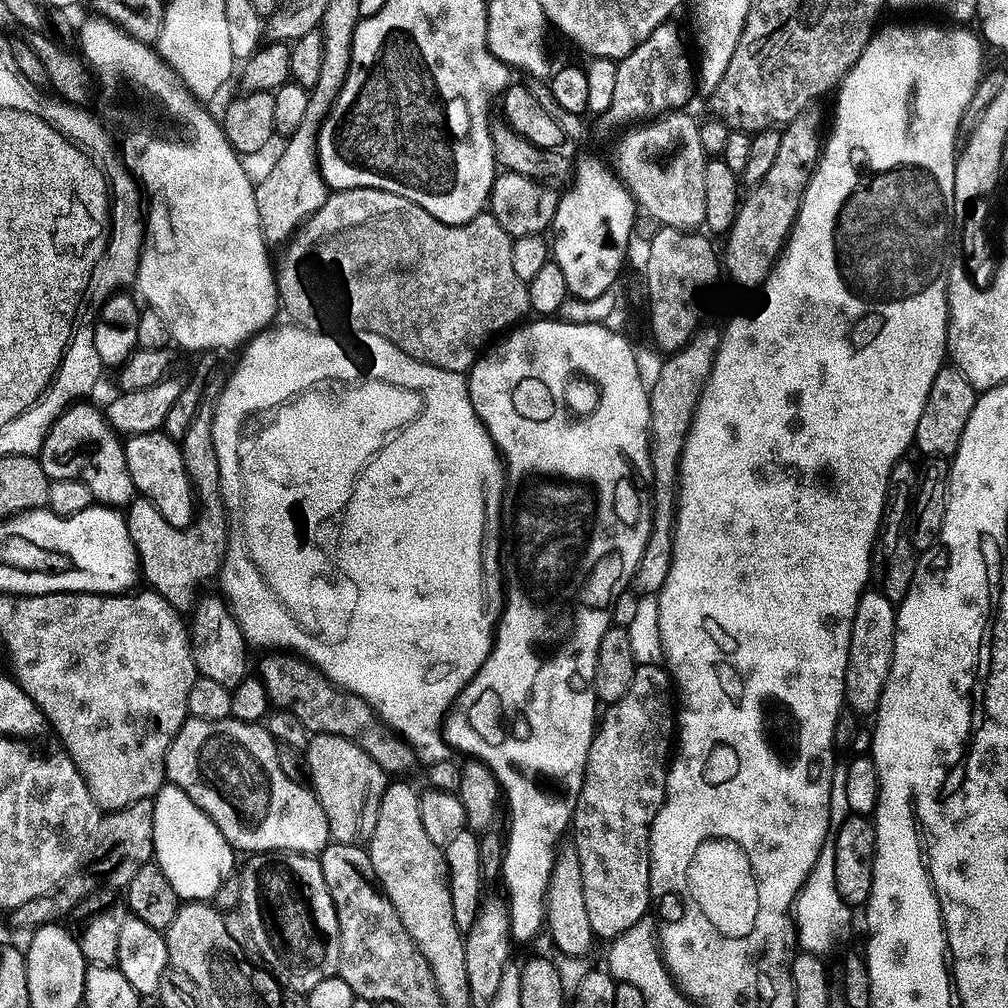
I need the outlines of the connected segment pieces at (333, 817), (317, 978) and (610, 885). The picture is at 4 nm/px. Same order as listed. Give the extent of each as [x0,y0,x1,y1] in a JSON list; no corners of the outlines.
[[306,735,390,846],[260,854,340,994],[574,664,678,942]]

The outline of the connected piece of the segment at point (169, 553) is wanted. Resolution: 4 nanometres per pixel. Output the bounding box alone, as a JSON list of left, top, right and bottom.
[126,407,228,614]

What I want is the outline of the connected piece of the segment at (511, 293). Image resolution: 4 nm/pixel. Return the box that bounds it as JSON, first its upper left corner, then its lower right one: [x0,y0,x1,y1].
[278,188,532,374]

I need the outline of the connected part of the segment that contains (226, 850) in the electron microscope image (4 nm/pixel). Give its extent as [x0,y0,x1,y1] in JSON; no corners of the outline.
[154,783,238,903]

